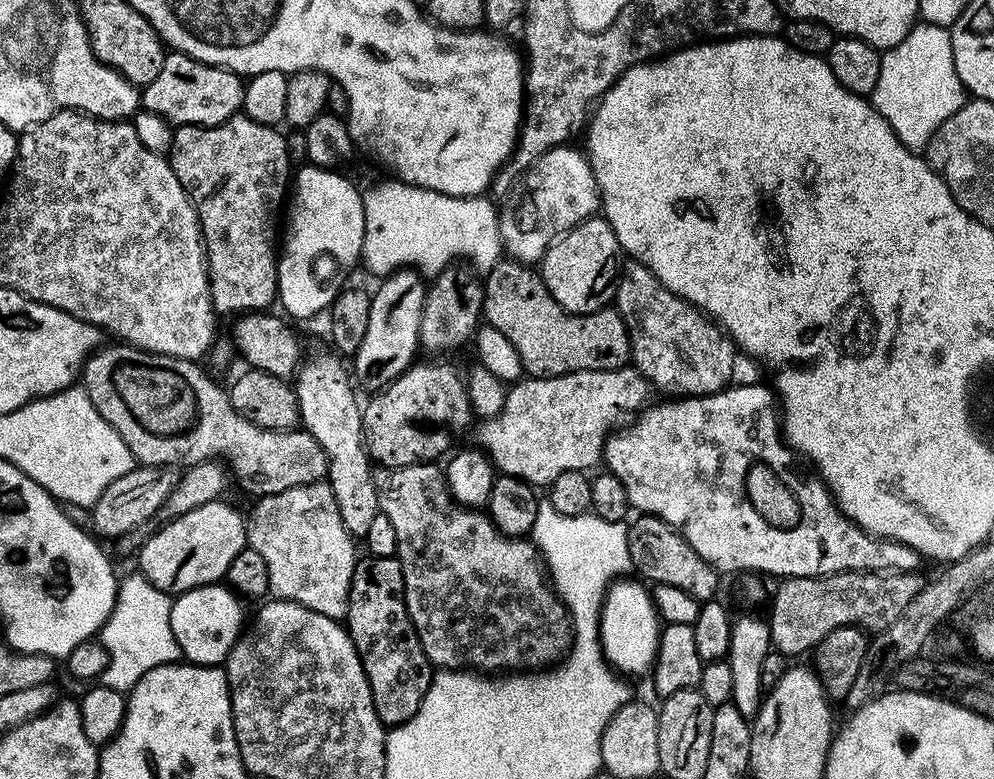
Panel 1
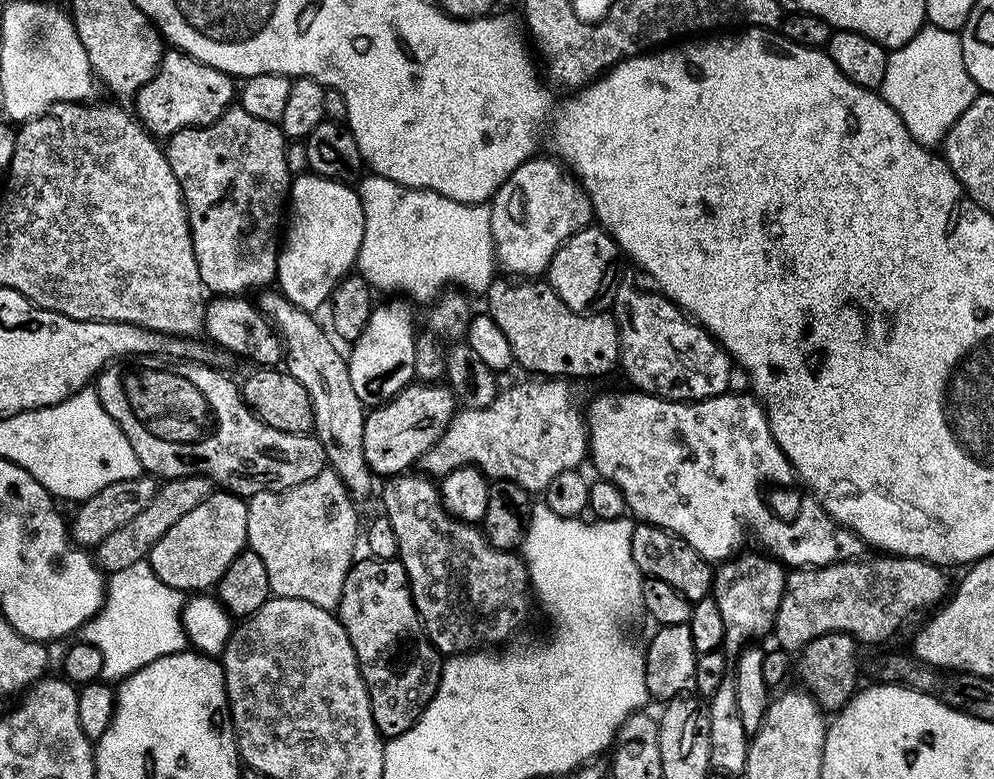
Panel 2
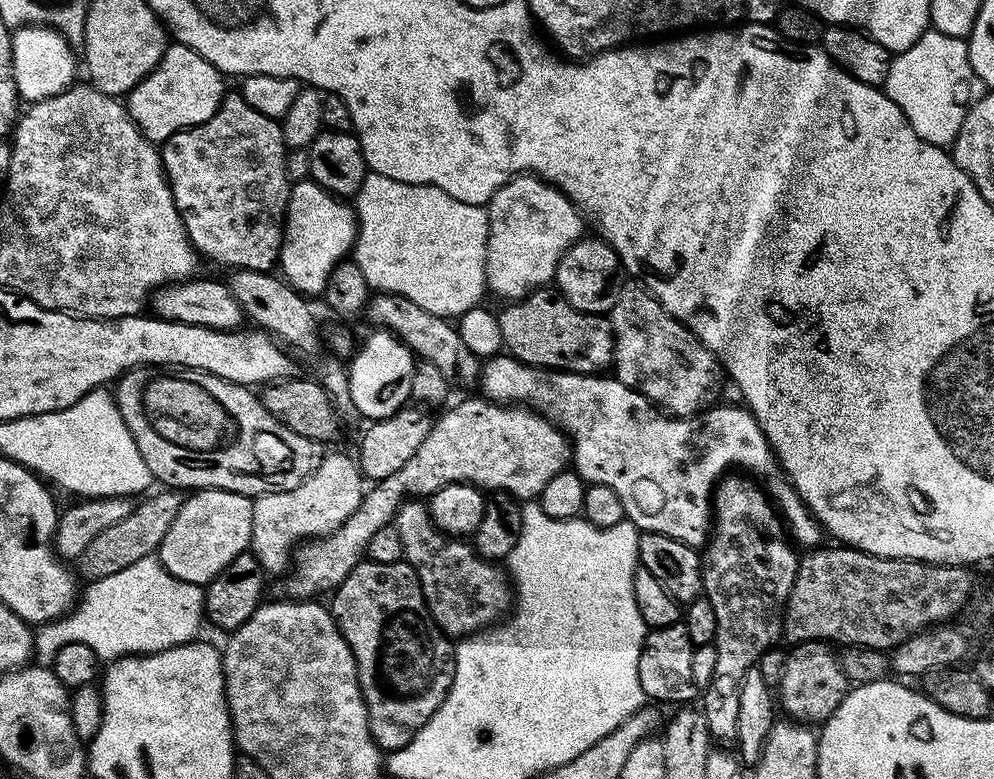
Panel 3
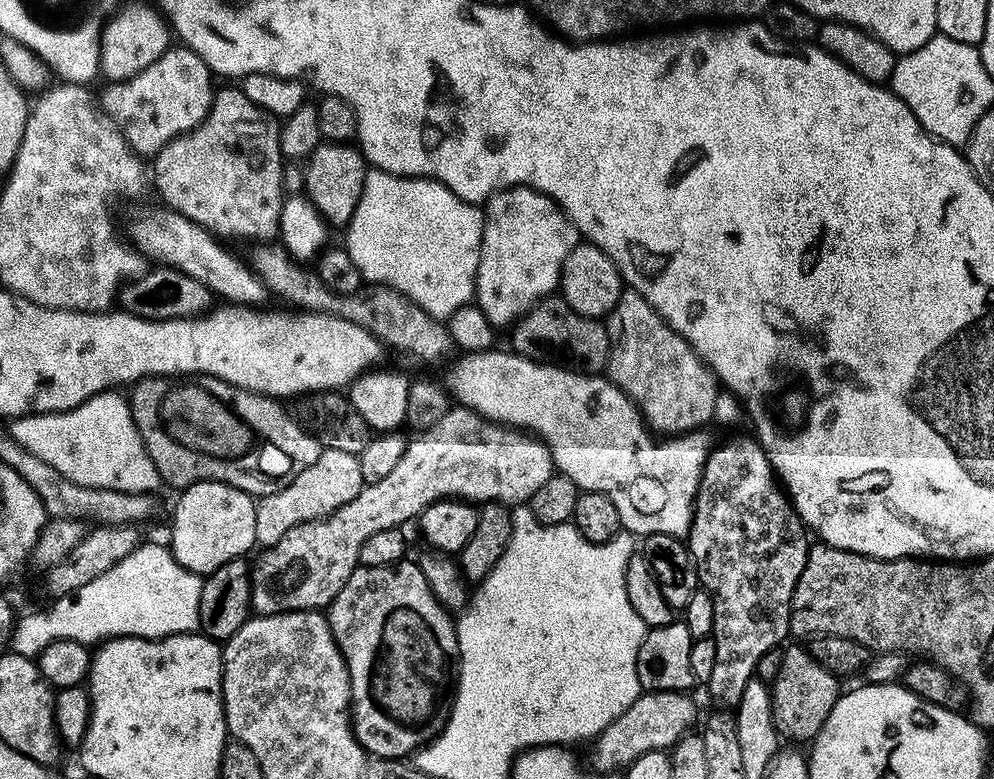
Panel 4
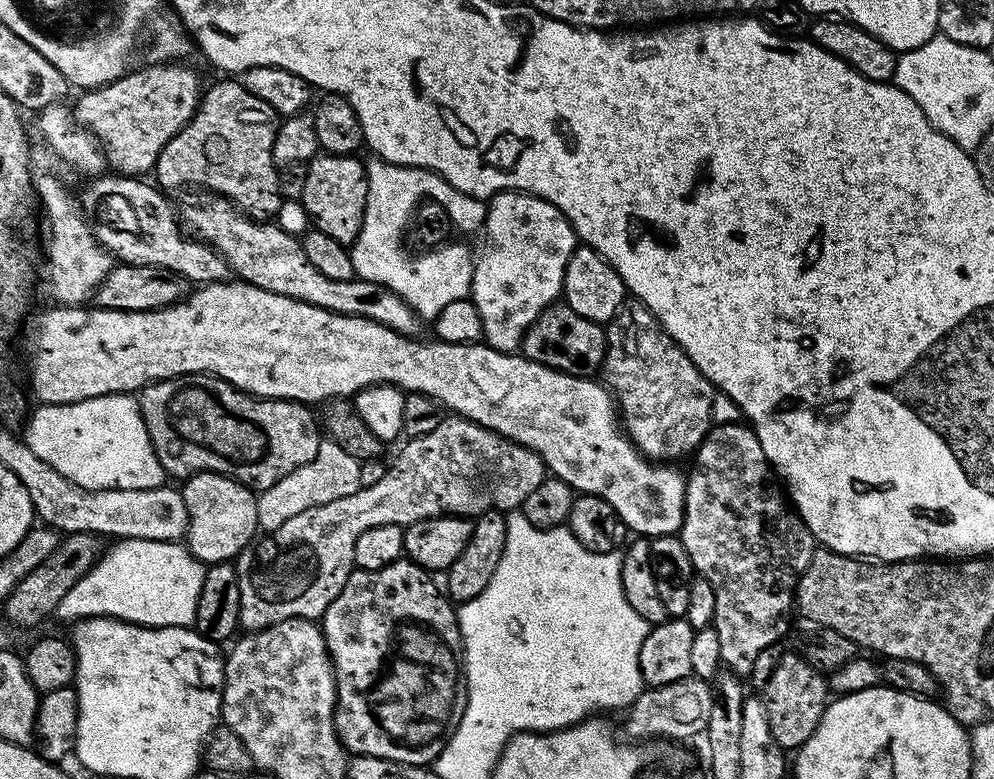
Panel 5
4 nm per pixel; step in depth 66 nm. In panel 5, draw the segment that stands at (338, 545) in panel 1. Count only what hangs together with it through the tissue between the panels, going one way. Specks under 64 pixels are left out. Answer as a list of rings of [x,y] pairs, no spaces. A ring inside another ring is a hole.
[[[324,438],[318,446],[318,454],[306,462],[306,466],[298,466],[286,478],[274,482],[274,486],[263,489],[256,497],[258,525],[265,533],[278,530],[282,522],[294,518],[294,514],[302,514],[302,510],[310,510],[310,506],[322,506],[326,502],[334,502],[334,498],[346,498],[346,494],[354,494],[359,490],[358,470],[361,461],[356,460],[342,446]]]

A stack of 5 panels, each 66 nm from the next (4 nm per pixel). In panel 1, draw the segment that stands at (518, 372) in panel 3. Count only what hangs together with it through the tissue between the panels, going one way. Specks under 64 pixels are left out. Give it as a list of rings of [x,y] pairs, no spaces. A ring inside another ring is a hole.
[[[738,384],[723,388],[722,391],[709,396],[685,396],[668,402],[672,404],[654,405],[655,403],[653,403],[651,406],[645,407],[635,419],[608,437],[608,441],[604,443],[603,467],[617,476],[621,480],[622,486],[626,486],[626,494],[630,498],[633,509],[645,516],[662,518],[662,522],[676,528],[686,538],[686,542],[690,542],[690,546],[694,546],[694,550],[698,550],[698,554],[702,554],[702,558],[706,558],[709,566],[721,574],[727,574],[727,572],[765,574],[764,572],[769,572],[770,575],[776,576],[775,578],[787,578],[790,576],[829,576],[835,572],[916,572],[919,569],[919,564],[922,563],[919,552],[914,551],[910,546],[898,543],[896,540],[885,540],[883,536],[874,536],[864,528],[859,528],[852,519],[840,511],[836,499],[819,476],[815,474],[807,476],[806,473],[796,469],[797,457],[782,435],[782,416],[778,411],[778,397],[775,391],[771,387],[763,388],[760,384]],[[740,456],[756,456],[752,458],[761,464],[768,464],[770,470],[796,495],[801,506],[801,520],[793,529],[776,529],[769,522],[766,522],[766,519],[762,518],[762,515],[758,514],[758,511],[751,505],[744,489]]]

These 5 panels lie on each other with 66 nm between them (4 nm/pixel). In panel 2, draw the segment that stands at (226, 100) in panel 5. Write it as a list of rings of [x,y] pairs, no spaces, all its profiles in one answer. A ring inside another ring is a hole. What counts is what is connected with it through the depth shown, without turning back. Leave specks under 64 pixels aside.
[[[239,106],[226,109],[213,124],[183,128],[167,137],[166,155],[170,162],[170,170],[174,170],[174,178],[178,178],[180,189],[184,195],[184,205],[188,211],[188,225],[192,235],[194,246],[194,258],[198,262],[198,274],[205,289],[217,296],[238,296],[248,294],[251,288],[264,290],[269,287],[268,283],[276,280],[276,258],[278,255],[278,241],[282,236],[282,217],[286,212],[286,201],[290,196],[290,175],[286,166],[286,137],[280,131],[279,123],[271,124],[262,118],[254,118],[254,114],[246,114],[246,110]]]

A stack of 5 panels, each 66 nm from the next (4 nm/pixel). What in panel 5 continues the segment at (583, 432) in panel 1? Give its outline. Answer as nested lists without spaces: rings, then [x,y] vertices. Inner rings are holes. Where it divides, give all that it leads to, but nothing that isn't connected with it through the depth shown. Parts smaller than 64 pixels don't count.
[[[455,414],[449,415],[442,422],[442,426],[436,427],[430,434],[411,437],[407,443],[408,445],[397,454],[396,461],[387,465],[381,480],[374,482],[374,486],[359,488],[354,494],[346,494],[346,498],[334,498],[334,502],[326,502],[322,506],[310,506],[310,510],[302,510],[302,514],[294,514],[294,518],[289,518],[287,522],[282,522],[282,526],[278,526],[278,530],[253,539],[252,543],[247,544],[242,549],[234,563],[238,574],[238,592],[240,594],[240,628],[245,633],[257,632],[271,624],[286,622],[290,618],[319,621],[323,617],[326,606],[330,606],[330,602],[334,602],[334,598],[338,598],[342,586],[346,586],[346,578],[350,578],[350,574],[356,568],[354,546],[358,546],[358,538],[366,530],[374,530],[374,526],[398,526],[399,528],[404,528],[414,522],[422,522],[426,518],[434,518],[435,516],[475,518],[491,508],[497,508],[499,512],[507,514],[519,509],[526,502],[528,495],[538,487],[538,482],[542,482],[546,478],[546,469],[543,462],[540,461],[538,453],[531,452],[526,446],[516,444],[513,440],[507,440],[504,436],[499,436],[497,432],[490,430],[486,426],[475,424],[473,420],[466,420],[464,417]]]

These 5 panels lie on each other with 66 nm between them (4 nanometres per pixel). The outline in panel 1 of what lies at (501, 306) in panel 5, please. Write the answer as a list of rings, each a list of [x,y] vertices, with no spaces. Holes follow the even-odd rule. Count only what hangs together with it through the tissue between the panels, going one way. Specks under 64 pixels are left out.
[[[573,146],[546,150],[534,166],[527,168],[518,183],[508,193],[499,209],[500,237],[505,253],[511,259],[539,262],[548,245],[565,232],[576,228],[583,220],[593,219],[601,211],[600,191],[587,155]]]

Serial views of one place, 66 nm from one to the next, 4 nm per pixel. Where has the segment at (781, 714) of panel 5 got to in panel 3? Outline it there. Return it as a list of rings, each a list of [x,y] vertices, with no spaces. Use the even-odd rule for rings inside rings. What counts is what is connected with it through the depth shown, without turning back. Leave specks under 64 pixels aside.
[[[802,640],[791,645],[788,652],[786,670],[782,670],[782,682],[778,686],[778,704],[785,717],[809,726],[823,725],[838,710],[840,703],[847,698],[850,682],[840,669],[840,661],[835,651],[831,652],[829,645],[823,640]]]

